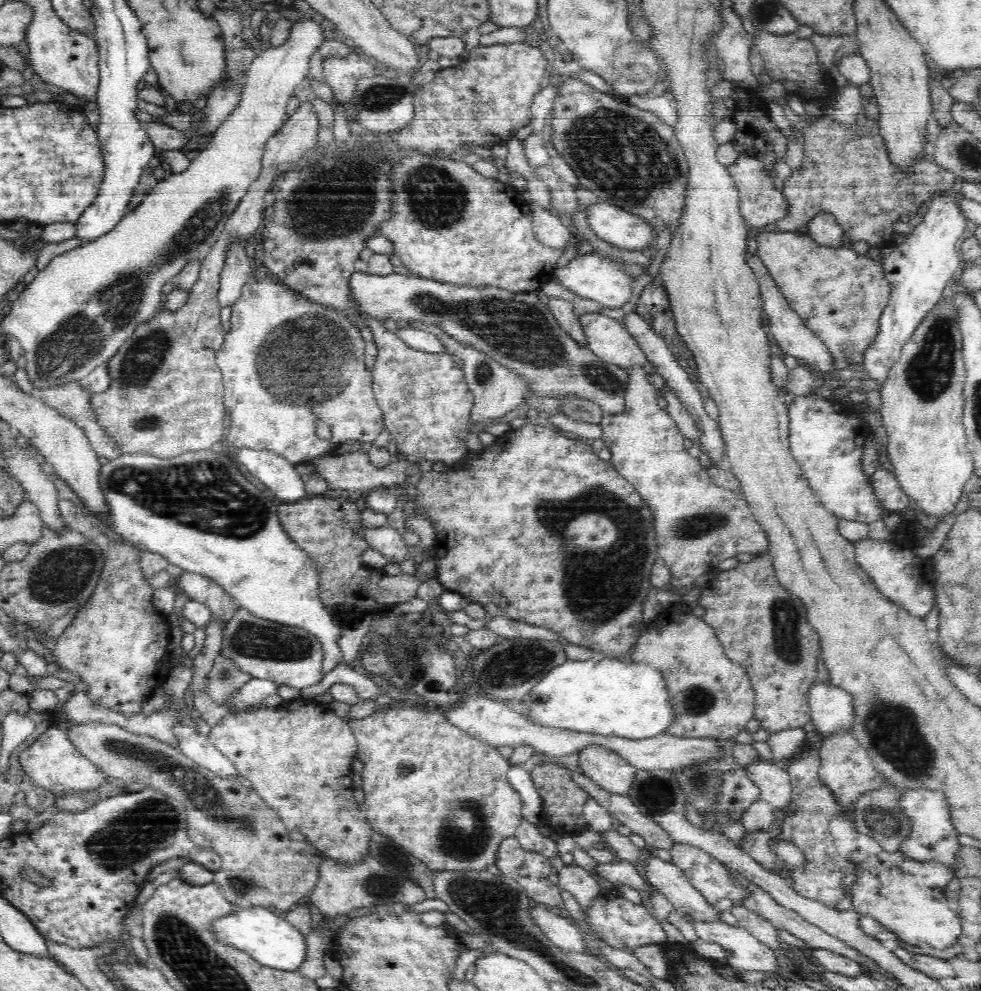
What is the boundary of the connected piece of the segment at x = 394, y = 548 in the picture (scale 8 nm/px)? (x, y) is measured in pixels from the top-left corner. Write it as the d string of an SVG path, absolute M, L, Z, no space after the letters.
M382 526L382 528L365 528L361 531L368 541L369 548L376 550L386 556L389 562L402 563L409 560L408 545L406 545L403 536L400 536L394 528Z

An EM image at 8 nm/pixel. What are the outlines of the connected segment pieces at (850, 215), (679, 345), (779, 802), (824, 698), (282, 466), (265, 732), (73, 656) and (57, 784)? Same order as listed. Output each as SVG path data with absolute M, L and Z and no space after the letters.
M862 118L862 120L858 120L858 122L853 120L853 123L842 123L842 121L838 120L836 122L830 122L830 120L828 120L828 122L822 124L822 128L830 128L830 134L806 134L804 132L804 150L806 150L806 160L804 160L804 166L802 166L800 172L794 172L792 176L787 176L786 180L784 180L783 192L786 199L788 199L789 212L780 220L772 223L772 226L774 226L776 230L797 232L800 227L808 225L818 213L830 213L831 216L837 220L837 223L845 230L845 234L850 236L849 240L866 240L866 242L871 246L883 246L884 240L896 236L896 233L892 232L892 224L899 219L898 216L912 217L925 206L926 201L934 197L934 194L936 194L938 190L942 190L943 187L949 187L958 182L952 171L947 171L945 167L938 165L932 159L924 160L920 158L920 156L916 156L908 168L898 168L898 166L894 164L894 161L890 159L890 153L888 153L886 142L884 137L882 137L879 122L877 120L864 120L864 118Z
M648 283L639 296L635 313L639 314L652 330L664 341L668 348L674 352L676 358L693 358L691 350L680 338L677 328L674 326L674 315L670 310L670 301L666 297L664 287L659 283Z
M760 758L745 766L745 770L748 770L749 777L760 787L760 798L774 809L781 809L791 803L792 783L781 764Z
M836 683L833 684L811 684L808 691L811 720L814 723L813 737L820 740L822 732L852 730L854 726L854 699Z
M240 448L235 451L236 454L232 454L235 462L240 465L246 466L246 470L253 474L265 484L268 488L270 496L276 496L284 502L294 502L300 499L304 499L308 496L304 481L302 477L296 473L296 465L286 461L280 454L275 454L270 450L251 450L250 448Z
M298 697L297 699L287 701L283 700L277 708L270 708L265 702L262 702L261 705L251 710L238 712L238 714L232 713L224 717L216 726L211 728L207 736L209 737L209 741L212 742L226 758L229 758L230 762L234 763L234 766L240 771L240 775L250 780L250 784L252 784L251 788L260 795L260 798L262 798L272 810L276 811L281 821L288 827L290 833L300 832L300 834L304 834L306 844L310 844L313 848L318 849L324 857L338 859L342 863L360 864L362 859L370 854L370 836L372 836L372 829L367 822L365 814L360 810L361 805L356 803L354 795L352 795L355 789L352 783L352 760L354 760L354 756L357 756L358 741L352 732L351 726L348 724L348 720L336 716L328 704L318 703L318 701L309 699L308 697Z
M59 499L59 510L69 529L82 534L84 538L90 539L102 549L104 561L102 574L99 576L93 595L76 613L74 620L60 638L54 640L51 651L60 669L78 674L80 682L88 684L85 693L89 700L95 702L95 706L123 712L123 715L128 718L132 714L141 712L142 702L161 688L167 678L171 659L168 644L170 644L172 628L167 622L167 616L158 612L153 605L154 590L142 574L138 550L123 541L112 540L107 532L99 527L94 517L90 513L84 514L72 499Z
M54 723L22 752L19 762L33 784L49 790L55 798L68 796L68 792L74 794L74 792L94 790L110 780L74 746L74 743L68 739L66 730Z

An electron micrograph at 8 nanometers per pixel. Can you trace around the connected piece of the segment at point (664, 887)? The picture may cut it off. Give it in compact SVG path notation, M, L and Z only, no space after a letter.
M654 855L648 859L646 870L648 883L659 891L676 910L691 916L695 921L720 921L721 912L693 886L677 864L664 862Z

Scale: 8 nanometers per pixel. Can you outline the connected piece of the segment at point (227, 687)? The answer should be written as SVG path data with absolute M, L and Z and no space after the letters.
M219 653L214 658L212 671L208 675L206 691L219 705L227 705L231 694L243 687L250 679L252 678L248 673L242 673L236 664Z

